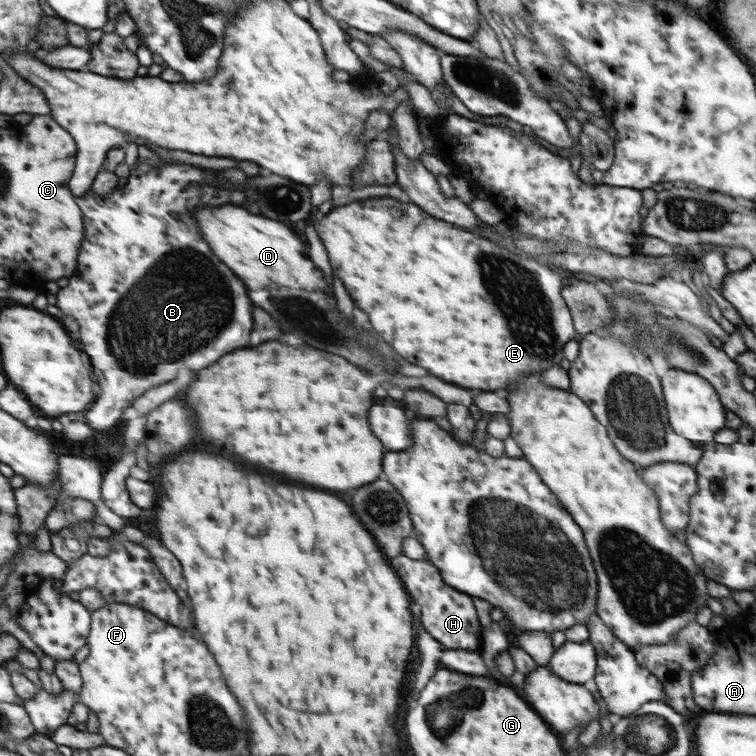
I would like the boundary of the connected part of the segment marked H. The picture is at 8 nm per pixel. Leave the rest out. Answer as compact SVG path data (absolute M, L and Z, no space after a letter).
M404 554L402 558L394 558L394 566L398 566L398 574L402 574L402 582L410 586L410 594L414 594L414 602L420 604L422 624L432 636L446 648L478 650L482 636L480 636L480 622L476 616L477 607L476 604L472 604L473 598L468 598L468 594L458 592L446 583L441 571L438 571L437 566L428 560L408 558Z

